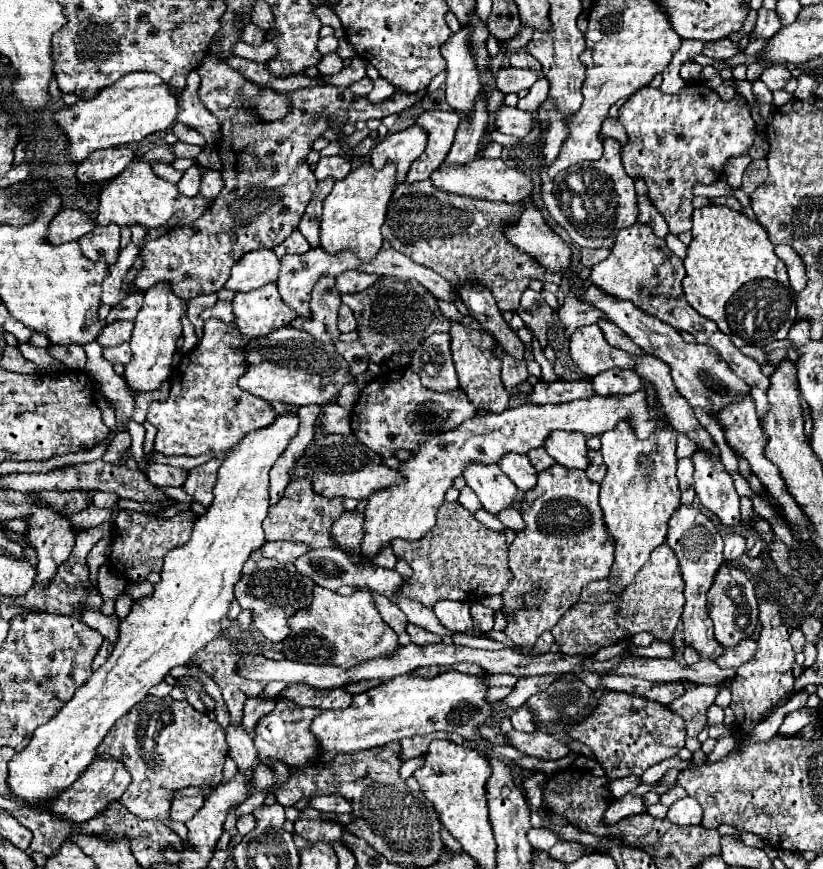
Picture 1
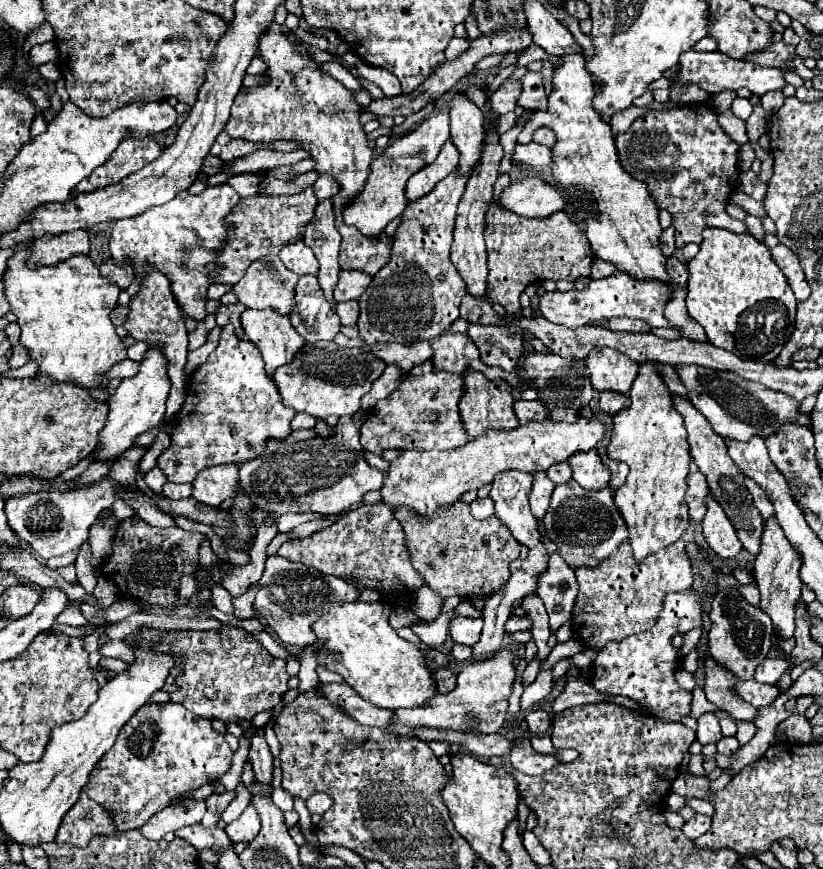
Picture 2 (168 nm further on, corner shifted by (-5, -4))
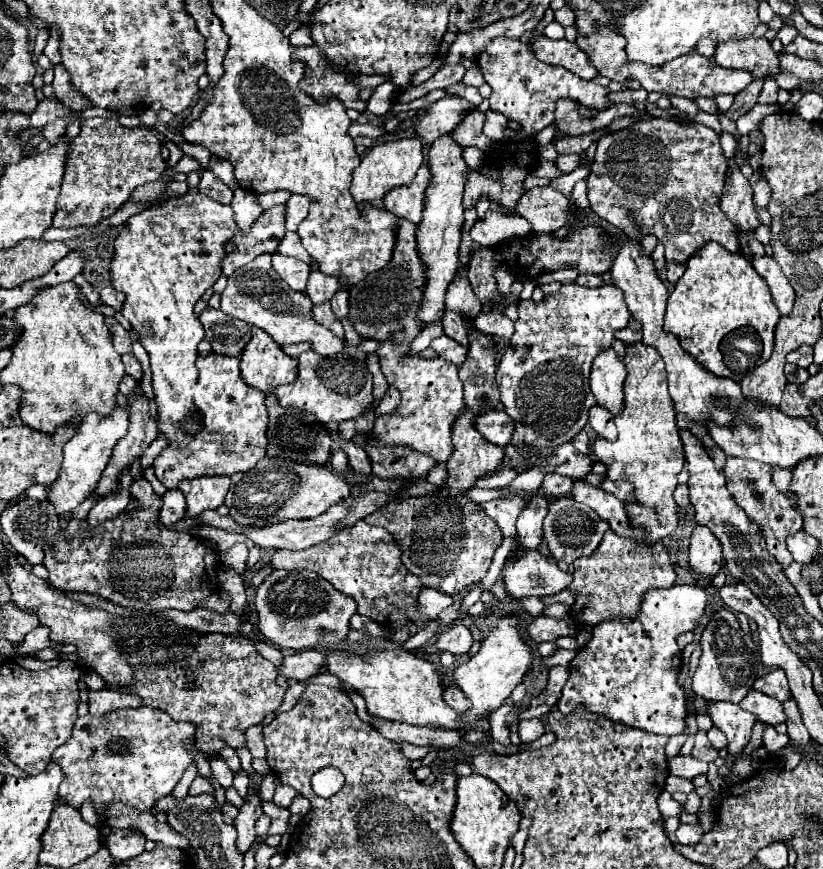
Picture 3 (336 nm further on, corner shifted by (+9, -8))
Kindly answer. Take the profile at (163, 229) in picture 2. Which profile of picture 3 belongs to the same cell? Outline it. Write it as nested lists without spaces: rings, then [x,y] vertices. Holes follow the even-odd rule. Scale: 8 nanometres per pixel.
[[[196,192],[170,196],[130,216],[114,240],[110,282],[126,294],[120,312],[140,332],[140,342],[150,354],[158,428],[168,436],[170,446],[184,446],[192,438],[180,420],[196,410],[192,402],[192,388],[198,378],[194,362],[204,328],[194,318],[194,304],[218,280],[224,244],[236,232],[232,208]]]

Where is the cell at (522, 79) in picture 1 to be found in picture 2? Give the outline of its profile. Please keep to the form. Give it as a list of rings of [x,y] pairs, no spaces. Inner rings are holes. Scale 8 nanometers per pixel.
[[[508,80],[498,88],[498,92],[494,92],[490,106],[494,114],[504,116],[516,108],[516,100],[518,100],[518,80]]]

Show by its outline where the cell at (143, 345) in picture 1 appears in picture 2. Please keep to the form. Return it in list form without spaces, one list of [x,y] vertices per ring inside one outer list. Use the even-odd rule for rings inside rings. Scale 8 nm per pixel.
[[[150,348],[146,352],[146,360],[140,364],[140,372],[134,378],[124,378],[120,386],[108,398],[108,422],[100,430],[98,446],[92,450],[90,458],[94,462],[112,462],[122,452],[134,446],[136,436],[156,428],[164,420],[166,396],[170,390],[170,380],[166,380],[166,358],[158,348]]]

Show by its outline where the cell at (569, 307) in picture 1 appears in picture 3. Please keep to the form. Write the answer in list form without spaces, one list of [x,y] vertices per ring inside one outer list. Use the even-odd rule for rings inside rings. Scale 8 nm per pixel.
[[[631,318],[628,326],[622,328],[620,332],[616,332],[616,338],[622,340],[624,344],[632,344],[632,342],[642,340],[642,329],[640,323],[638,323],[634,318]]]

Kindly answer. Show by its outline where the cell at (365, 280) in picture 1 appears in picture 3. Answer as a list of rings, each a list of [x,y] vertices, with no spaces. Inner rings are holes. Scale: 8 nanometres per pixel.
[[[312,270],[310,278],[308,278],[308,288],[306,294],[310,296],[310,300],[314,304],[322,304],[328,302],[338,290],[342,290],[344,286],[340,284],[338,278],[332,276],[324,276],[320,270]]]

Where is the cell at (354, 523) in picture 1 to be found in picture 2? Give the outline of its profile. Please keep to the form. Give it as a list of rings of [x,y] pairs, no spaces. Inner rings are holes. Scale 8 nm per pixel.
[[[384,502],[348,512],[336,524],[312,536],[290,540],[282,544],[278,554],[286,560],[310,564],[324,574],[332,574],[350,582],[354,580],[360,588],[370,588],[376,592],[396,592],[400,596],[408,596],[424,586],[424,578],[410,564],[410,552],[406,548],[402,524],[392,516],[392,510],[386,508]]]

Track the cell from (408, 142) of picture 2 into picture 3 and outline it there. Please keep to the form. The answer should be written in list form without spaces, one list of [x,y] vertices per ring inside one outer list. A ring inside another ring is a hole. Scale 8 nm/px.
[[[446,96],[442,100],[438,100],[434,104],[434,108],[430,108],[420,124],[418,124],[418,130],[416,130],[416,136],[420,140],[424,140],[424,144],[432,144],[438,136],[446,134],[446,132],[452,132],[458,122],[462,120],[462,114],[470,110],[470,102],[466,102],[464,98],[460,96]]]

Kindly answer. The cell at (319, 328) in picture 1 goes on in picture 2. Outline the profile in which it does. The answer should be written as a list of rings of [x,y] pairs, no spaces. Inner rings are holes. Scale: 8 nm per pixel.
[[[320,202],[314,210],[314,218],[308,222],[306,226],[306,234],[304,234],[304,244],[310,246],[320,262],[320,272],[318,272],[318,282],[320,288],[324,292],[324,296],[328,298],[328,302],[336,304],[332,298],[332,290],[334,284],[338,282],[338,272],[340,272],[340,264],[338,264],[338,248],[340,248],[340,234],[334,226],[334,210],[332,210],[332,202]]]

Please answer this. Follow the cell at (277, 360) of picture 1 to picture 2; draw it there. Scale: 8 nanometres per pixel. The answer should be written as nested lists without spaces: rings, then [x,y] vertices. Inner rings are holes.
[[[316,342],[304,344],[298,358],[292,364],[284,364],[274,374],[274,382],[278,384],[278,392],[282,394],[282,402],[292,406],[296,412],[306,412],[316,418],[326,416],[352,416],[360,410],[360,400],[366,392],[370,392],[372,382],[384,372],[386,364],[374,358],[370,352],[362,352],[360,348],[340,348],[334,342]]]

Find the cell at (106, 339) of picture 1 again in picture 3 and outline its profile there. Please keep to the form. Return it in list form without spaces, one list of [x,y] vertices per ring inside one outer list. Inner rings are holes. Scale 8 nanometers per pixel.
[[[130,353],[123,355],[121,359],[125,366],[126,374],[130,374],[134,380],[139,381],[142,378],[142,367],[136,356]]]

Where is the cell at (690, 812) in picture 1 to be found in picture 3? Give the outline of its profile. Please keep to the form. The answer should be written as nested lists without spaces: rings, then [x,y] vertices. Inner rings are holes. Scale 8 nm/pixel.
[[[680,824],[680,828],[676,830],[676,842],[678,844],[696,844],[700,840],[700,836],[704,834],[704,830],[700,826],[692,826],[692,824]]]

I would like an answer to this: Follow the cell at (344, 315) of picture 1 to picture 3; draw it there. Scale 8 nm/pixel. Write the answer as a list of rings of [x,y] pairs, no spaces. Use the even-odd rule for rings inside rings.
[[[338,290],[334,294],[334,298],[330,300],[332,304],[332,312],[338,320],[344,320],[348,316],[348,292],[346,290]]]

